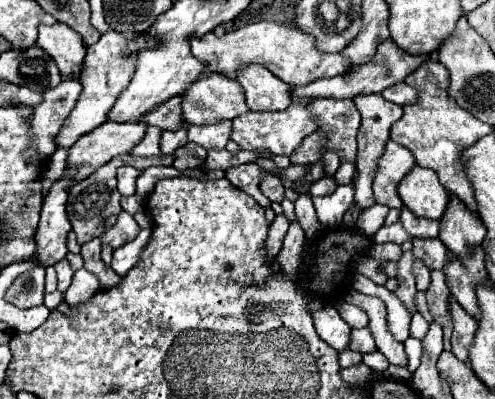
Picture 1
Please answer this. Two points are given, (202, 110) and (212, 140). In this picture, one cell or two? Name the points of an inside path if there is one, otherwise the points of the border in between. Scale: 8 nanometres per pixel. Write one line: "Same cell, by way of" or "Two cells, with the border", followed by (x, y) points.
Two cells, with the border (187, 125), (205, 126), (219, 124), (221, 121), (224, 120), (232, 121)

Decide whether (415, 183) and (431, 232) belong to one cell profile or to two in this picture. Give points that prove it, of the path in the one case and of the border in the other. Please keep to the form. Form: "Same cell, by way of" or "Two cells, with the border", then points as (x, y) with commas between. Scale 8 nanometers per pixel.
Two cells, with the border (403, 205), (406, 206), (406, 208), (409, 208), (412, 212), (414, 212), (416, 216), (421, 216), (422, 218), (429, 218), (432, 220), (440, 221)

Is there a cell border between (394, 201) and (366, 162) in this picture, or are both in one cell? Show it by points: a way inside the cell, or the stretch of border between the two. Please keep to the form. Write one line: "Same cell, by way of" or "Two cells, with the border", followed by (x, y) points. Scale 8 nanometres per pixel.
Two cells, with the border (375, 203), (372, 182), (377, 170), (377, 161), (384, 153), (384, 148), (391, 139)

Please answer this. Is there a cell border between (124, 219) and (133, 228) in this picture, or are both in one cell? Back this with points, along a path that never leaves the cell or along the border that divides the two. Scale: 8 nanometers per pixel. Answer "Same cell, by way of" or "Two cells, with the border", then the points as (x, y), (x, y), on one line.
Same cell, by way of (129, 224)

